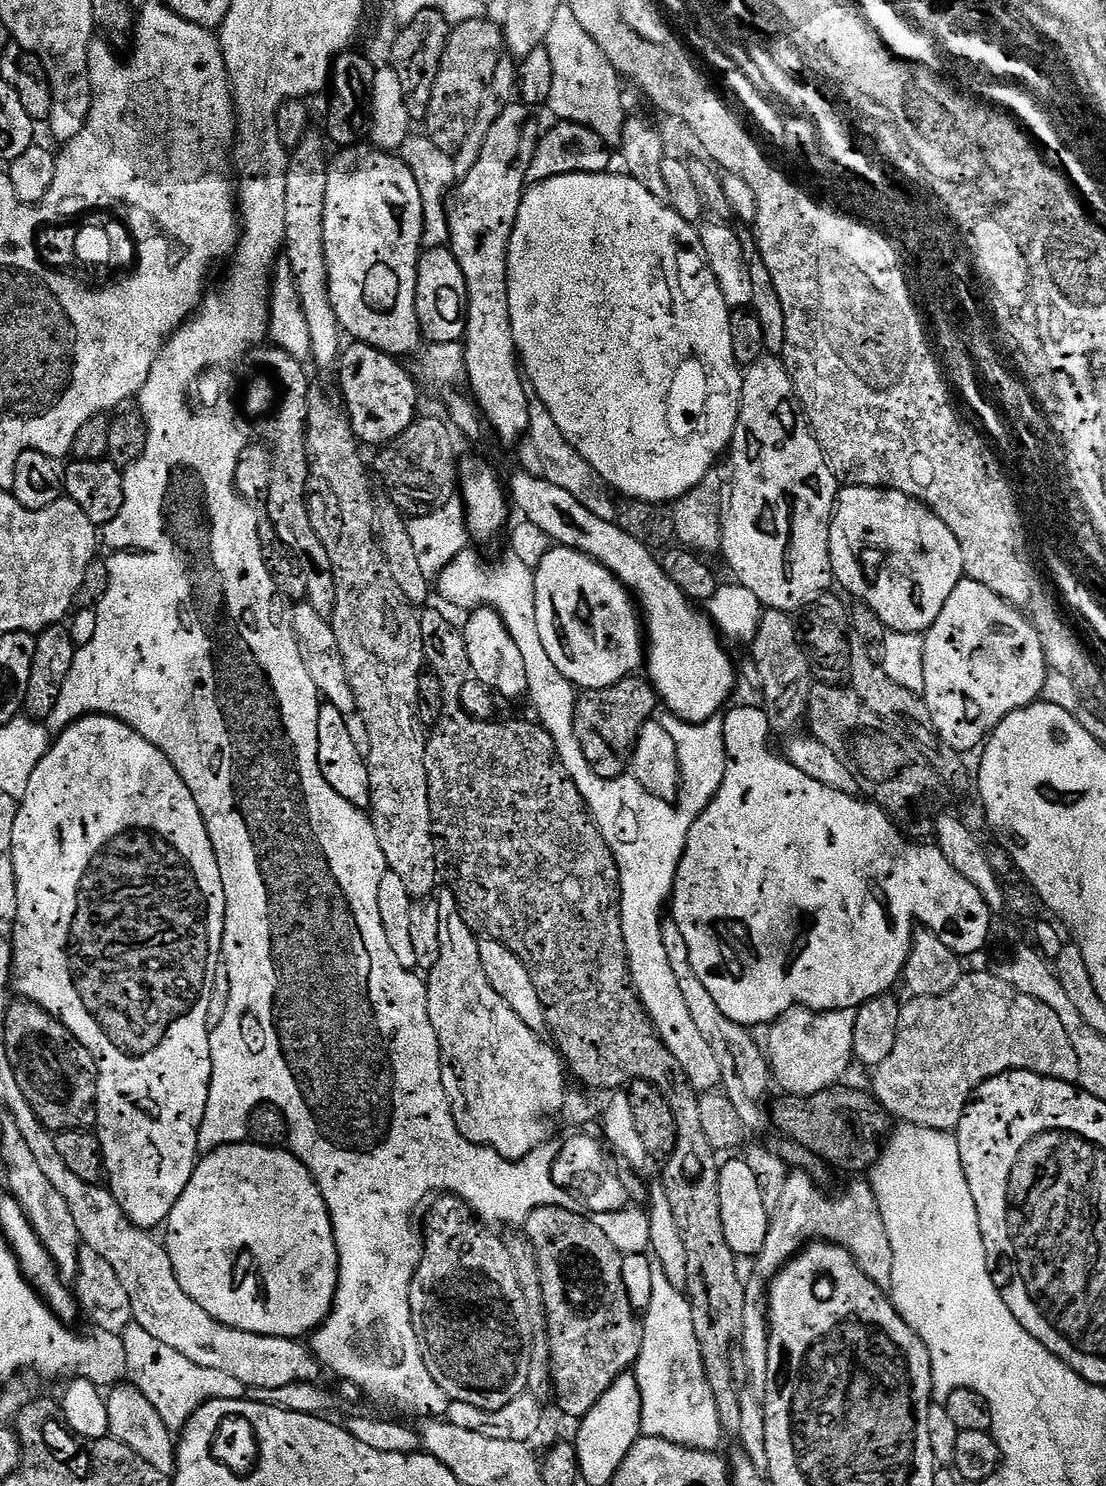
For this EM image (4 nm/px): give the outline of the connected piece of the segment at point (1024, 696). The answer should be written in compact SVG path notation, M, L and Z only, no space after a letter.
M963 579L954 586L950 598L942 606L942 614L923 633L926 642L926 686L922 693L928 703L932 727L945 749L953 753L979 749L993 730L1019 708L1041 699L1043 683L1050 679L1048 660L1036 627L1019 607L1008 604L994 590L986 590L982 582Z

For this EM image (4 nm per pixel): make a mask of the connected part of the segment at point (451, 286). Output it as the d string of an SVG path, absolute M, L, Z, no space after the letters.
M451 247L424 248L419 253L416 262L416 313L423 339L429 345L463 341L468 325L466 278L462 278L462 266L458 266L458 258L454 258Z

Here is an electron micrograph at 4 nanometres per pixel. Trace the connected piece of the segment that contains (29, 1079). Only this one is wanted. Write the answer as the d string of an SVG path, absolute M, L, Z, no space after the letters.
M23 998L9 1003L6 1014L6 1054L18 1086L40 1123L55 1134L95 1129L96 1059L74 1038L61 1020Z

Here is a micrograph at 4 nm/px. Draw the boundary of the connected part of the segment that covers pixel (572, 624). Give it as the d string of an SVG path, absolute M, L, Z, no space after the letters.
M552 546L534 571L542 642L551 661L577 689L605 688L641 667L642 620L629 589L612 573L589 556L559 546Z

